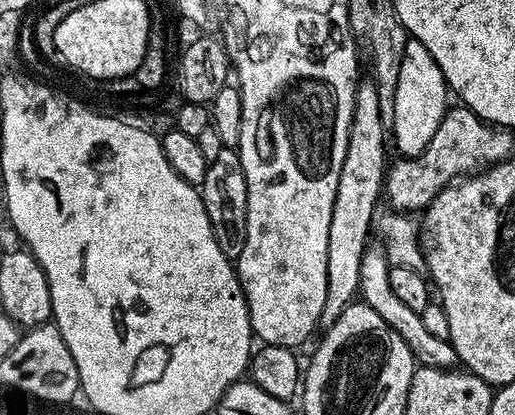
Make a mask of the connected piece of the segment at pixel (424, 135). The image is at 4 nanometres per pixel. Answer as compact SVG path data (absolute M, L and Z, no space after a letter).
M406 38L403 49L403 61L399 65L399 85L395 85L395 109L391 124L391 143L397 146L397 155L414 159L427 145L431 145L431 137L439 130L439 121L443 121L447 110L447 88L445 78L435 65L435 57L419 45L419 41Z

